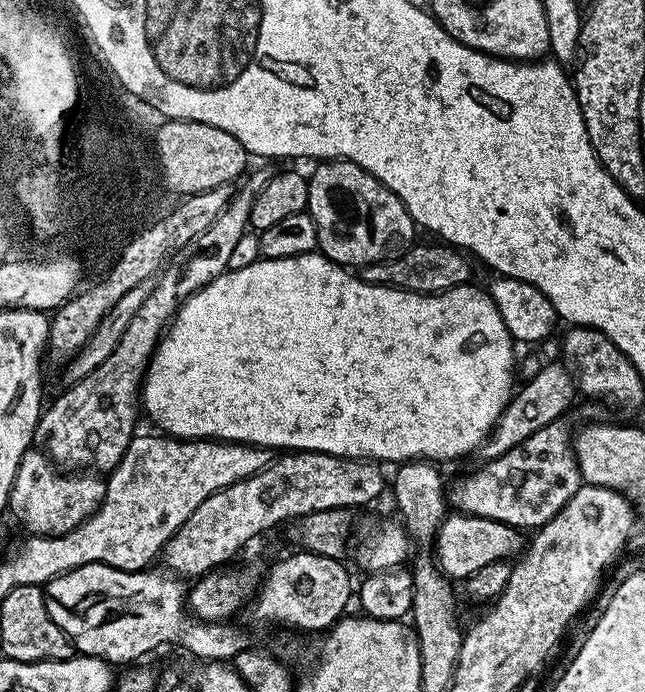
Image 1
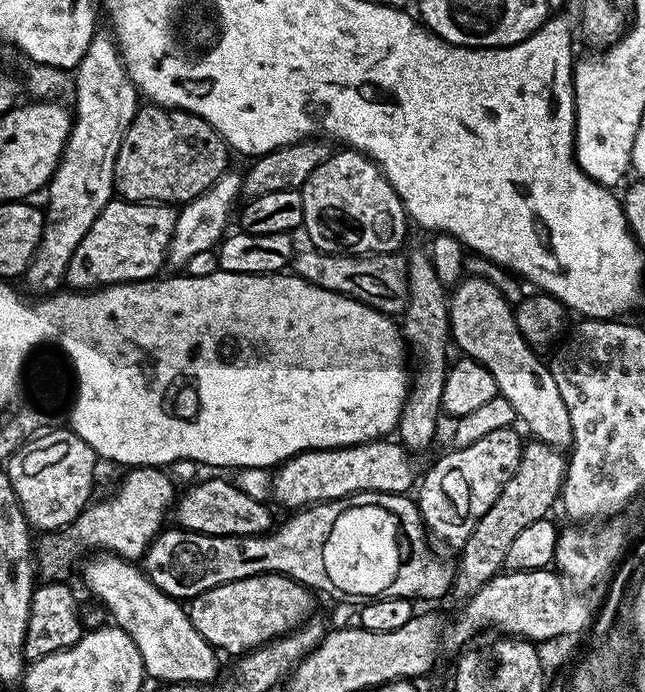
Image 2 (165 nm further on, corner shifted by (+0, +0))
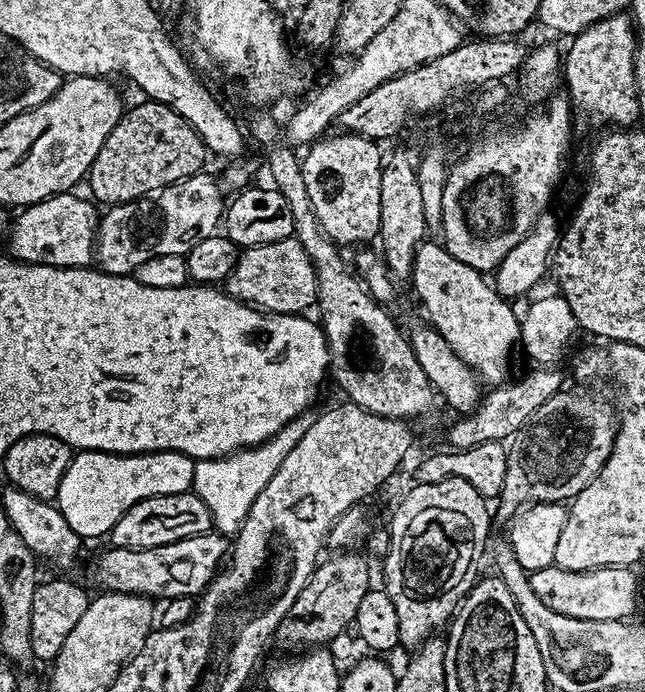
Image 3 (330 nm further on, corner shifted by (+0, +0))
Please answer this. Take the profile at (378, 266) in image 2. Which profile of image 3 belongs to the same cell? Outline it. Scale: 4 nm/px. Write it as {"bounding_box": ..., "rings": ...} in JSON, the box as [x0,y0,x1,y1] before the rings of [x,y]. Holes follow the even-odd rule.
{"bounding_box":[226,238,317,313],"rings":[[[295,238],[243,249],[226,281],[228,295],[265,312],[307,313],[307,308],[317,303],[316,290],[316,268],[310,254]]]}

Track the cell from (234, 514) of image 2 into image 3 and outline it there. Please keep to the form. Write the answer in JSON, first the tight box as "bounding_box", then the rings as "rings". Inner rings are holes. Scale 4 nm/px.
{"bounding_box":[110,490,213,550],"rings":[[[192,490],[182,494],[166,494],[165,496],[155,496],[146,498],[122,518],[112,528],[110,533],[110,544],[113,548],[125,548],[126,550],[146,550],[154,546],[166,546],[170,542],[178,542],[182,538],[191,536],[202,536],[213,531],[213,519],[206,502],[196,496]]]}

